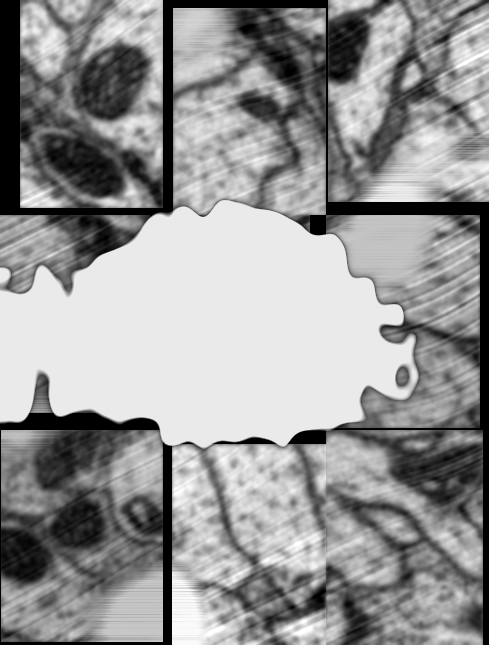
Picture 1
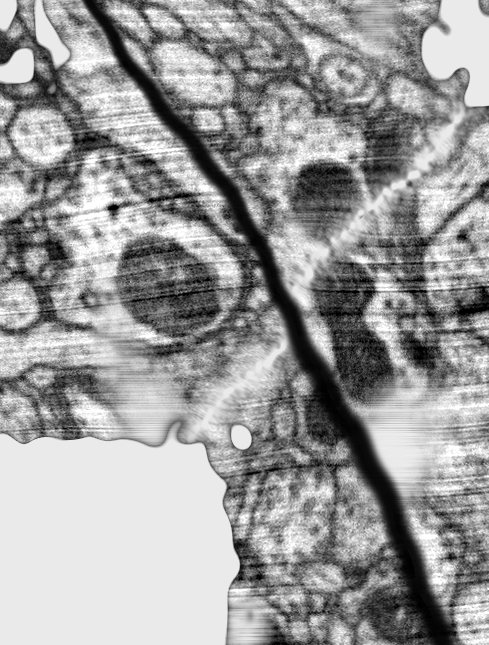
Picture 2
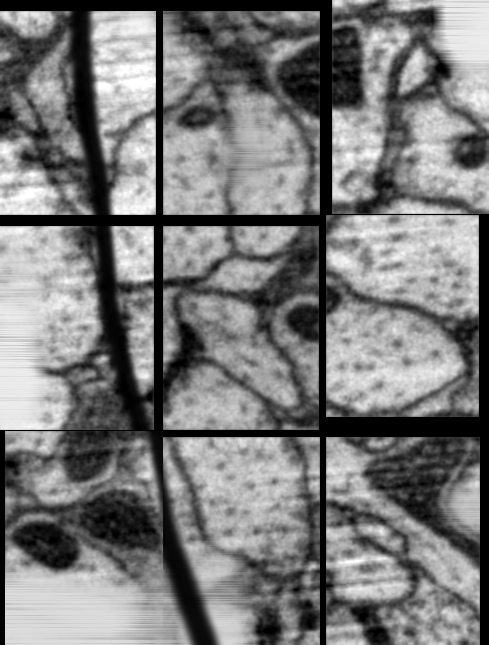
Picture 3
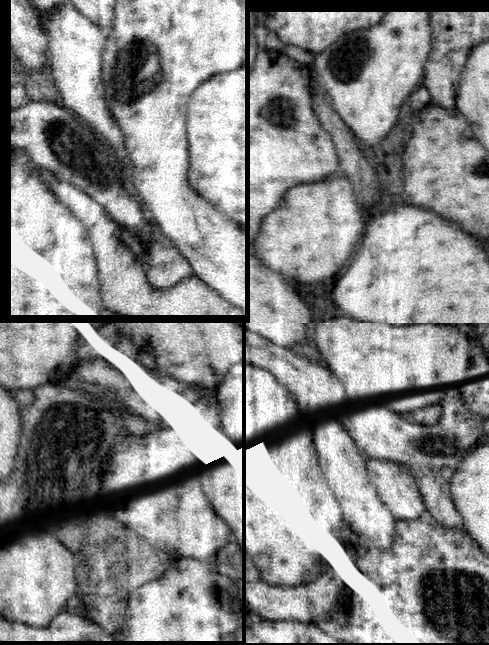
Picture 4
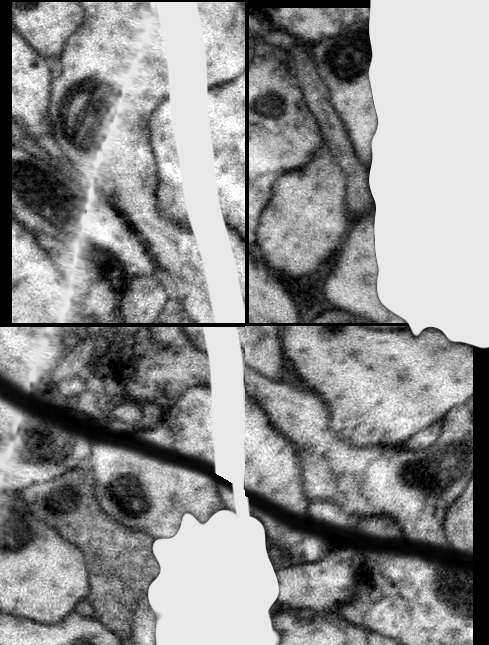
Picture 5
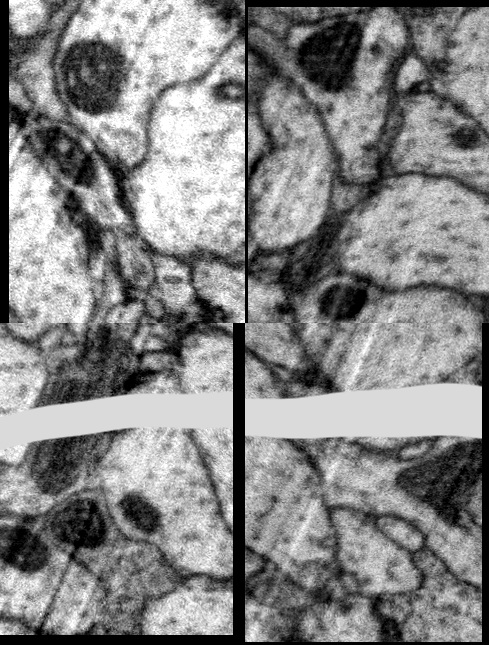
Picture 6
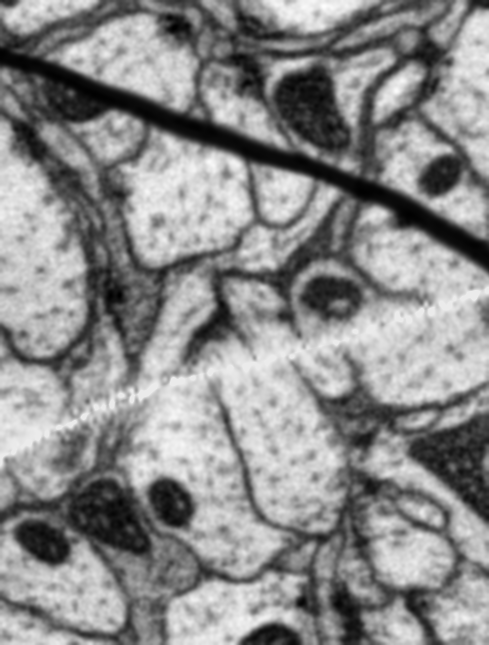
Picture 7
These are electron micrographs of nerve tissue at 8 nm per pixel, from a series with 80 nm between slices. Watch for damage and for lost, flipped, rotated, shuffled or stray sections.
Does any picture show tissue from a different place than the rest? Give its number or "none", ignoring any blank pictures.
2

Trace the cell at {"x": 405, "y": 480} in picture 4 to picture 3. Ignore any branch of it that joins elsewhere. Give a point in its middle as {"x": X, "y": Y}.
{"x": 373, "y": 528}

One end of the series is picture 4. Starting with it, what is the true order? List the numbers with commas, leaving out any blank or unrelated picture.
4, 5, 1, 6, 3, 7

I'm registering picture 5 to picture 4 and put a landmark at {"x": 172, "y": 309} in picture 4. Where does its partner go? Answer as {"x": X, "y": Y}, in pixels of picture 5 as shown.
{"x": 136, "y": 338}

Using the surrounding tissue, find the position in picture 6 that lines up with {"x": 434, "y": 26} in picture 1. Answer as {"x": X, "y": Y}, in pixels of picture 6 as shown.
{"x": 435, "y": 30}

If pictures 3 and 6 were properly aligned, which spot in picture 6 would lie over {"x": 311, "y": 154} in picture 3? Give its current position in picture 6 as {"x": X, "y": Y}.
{"x": 330, "y": 134}

